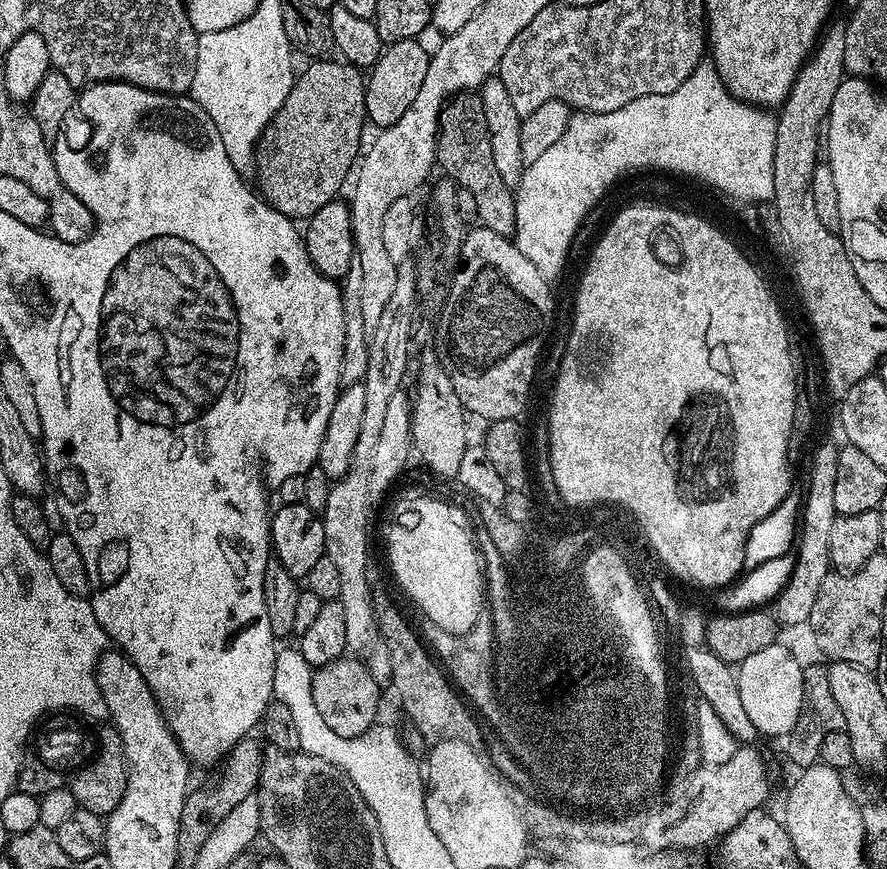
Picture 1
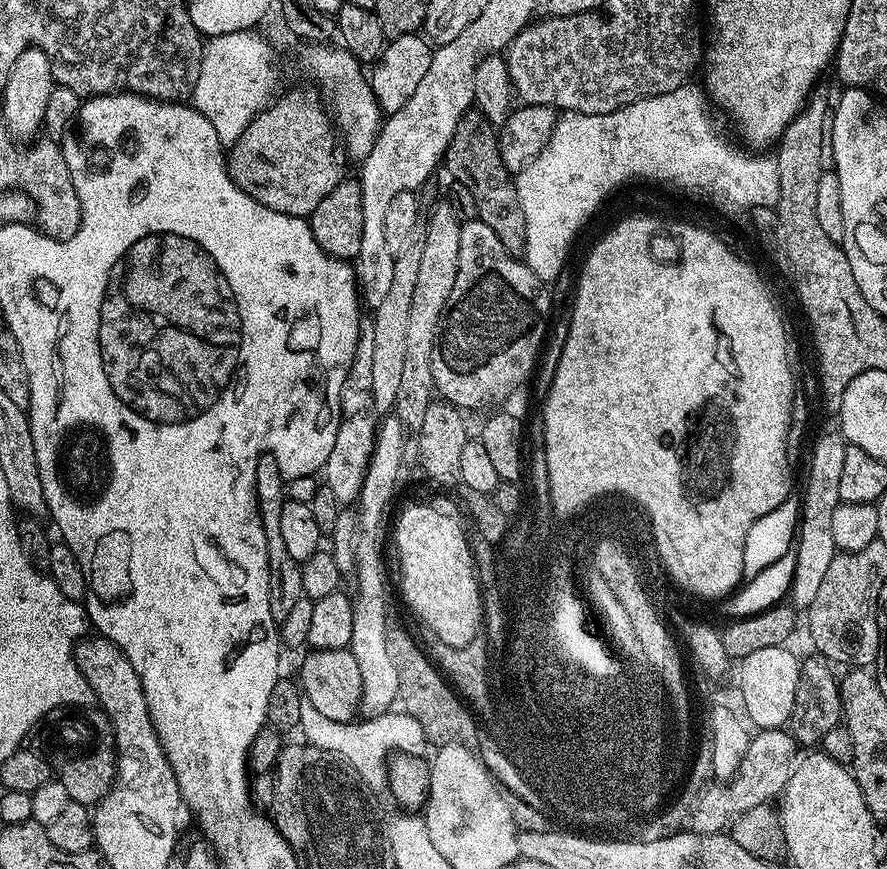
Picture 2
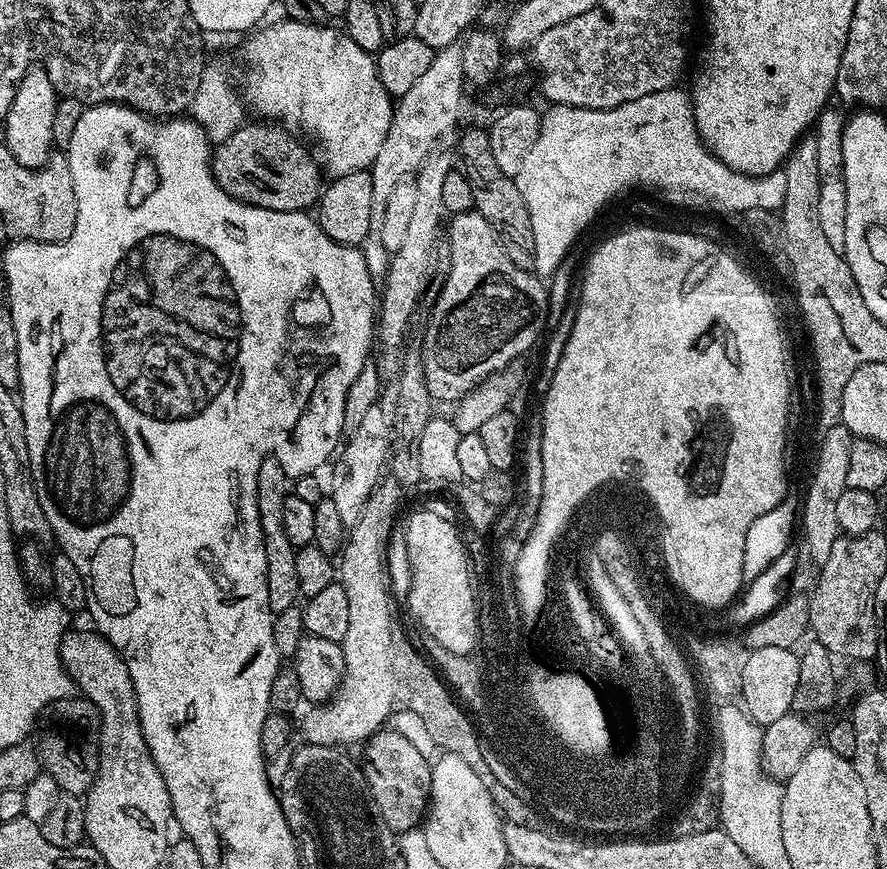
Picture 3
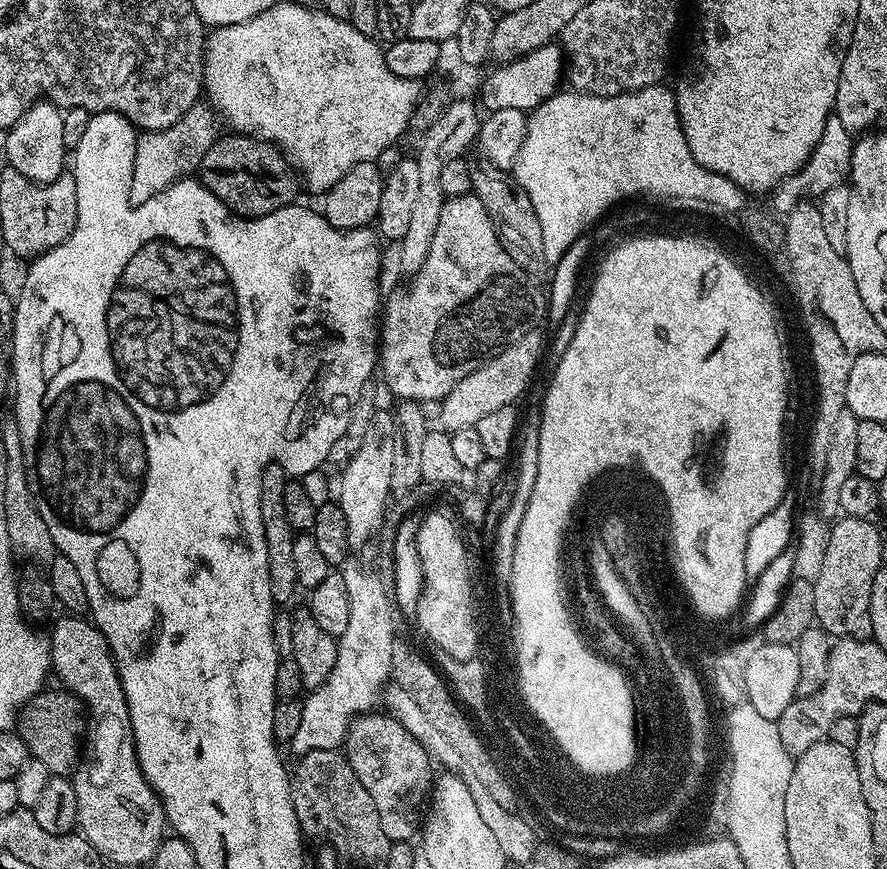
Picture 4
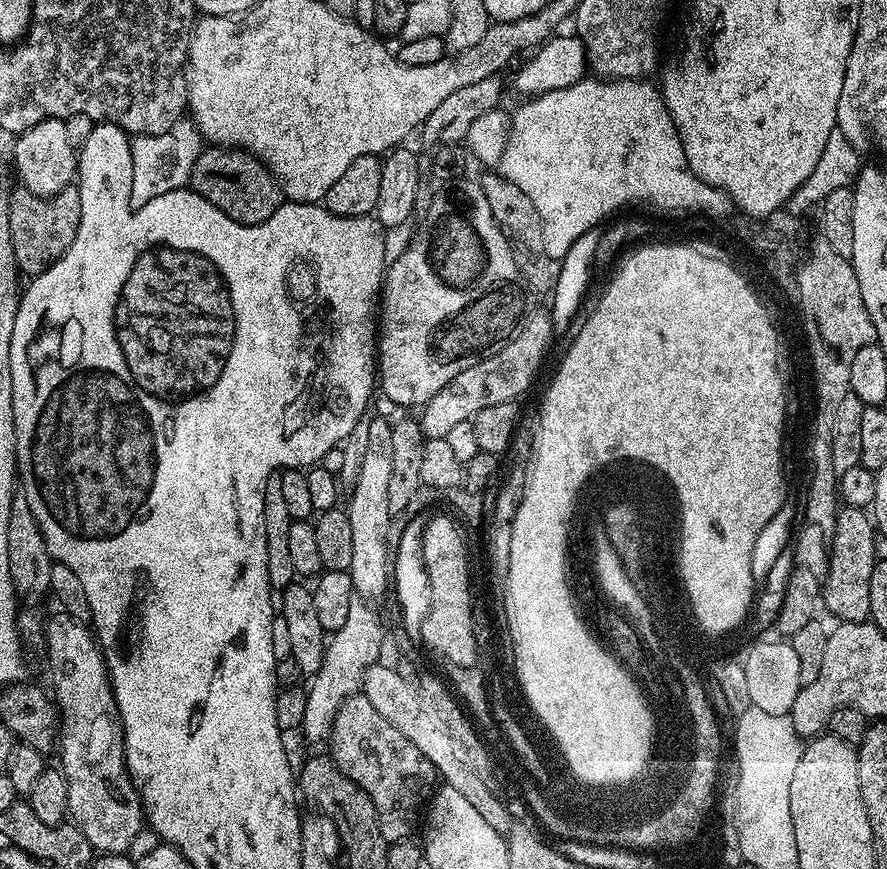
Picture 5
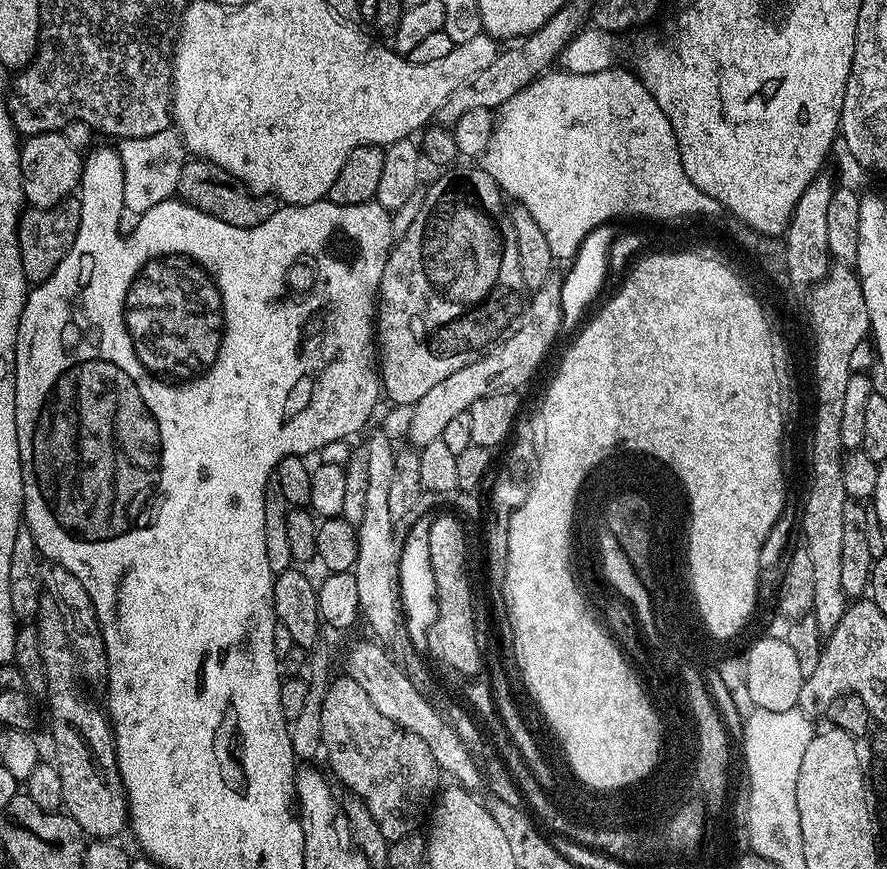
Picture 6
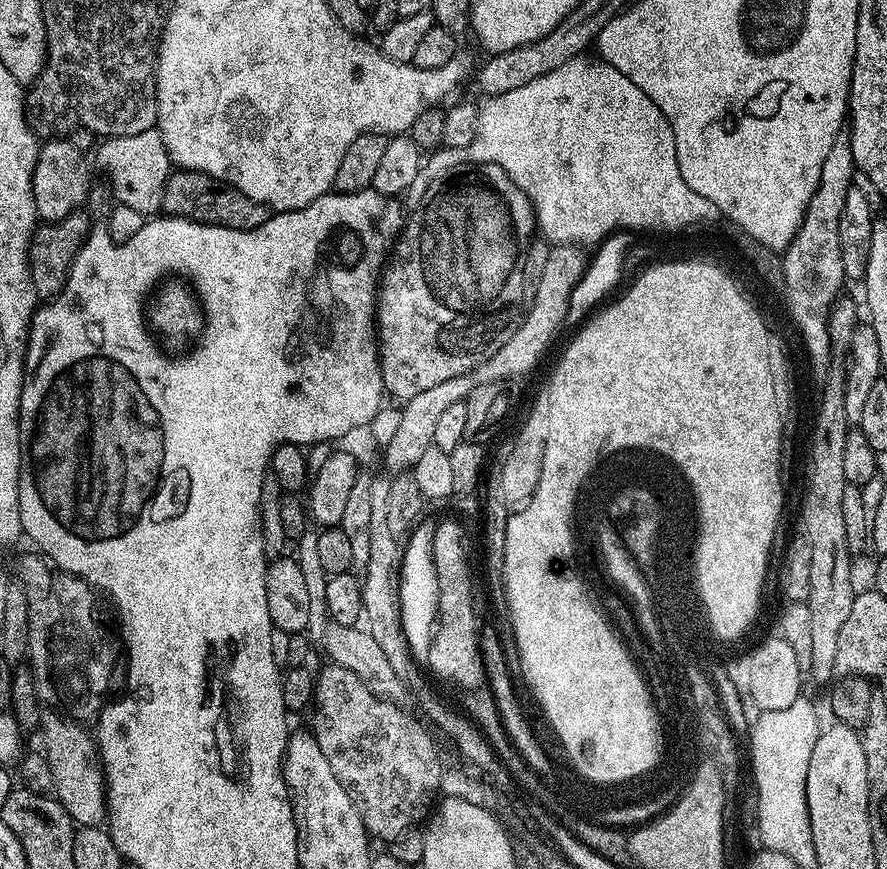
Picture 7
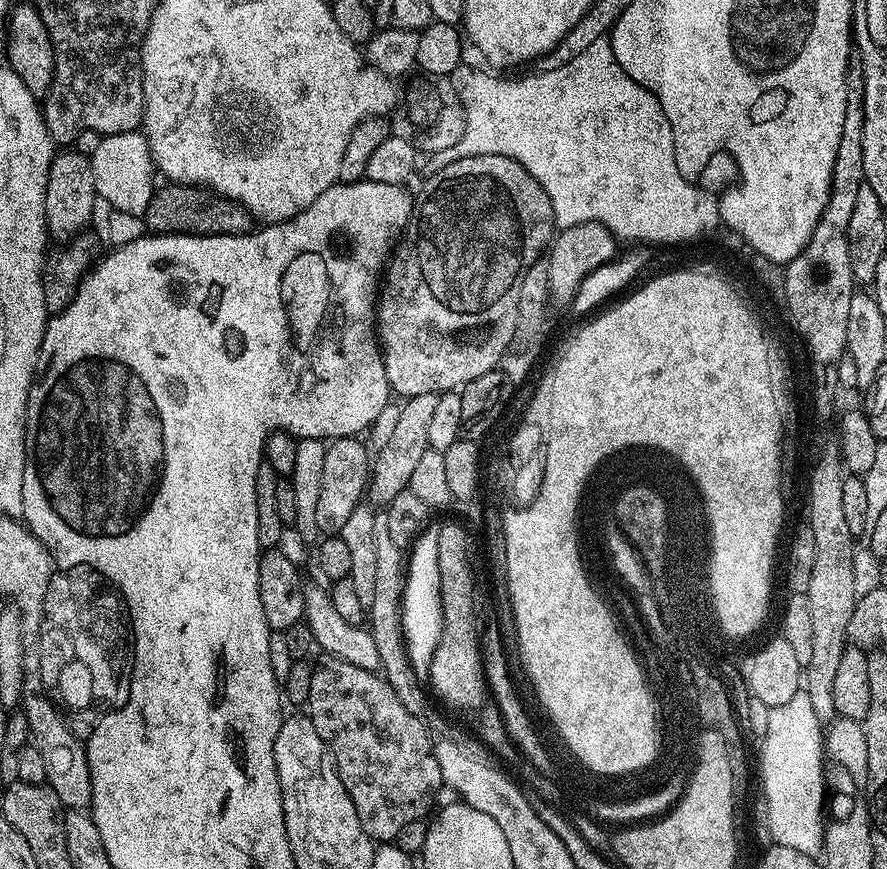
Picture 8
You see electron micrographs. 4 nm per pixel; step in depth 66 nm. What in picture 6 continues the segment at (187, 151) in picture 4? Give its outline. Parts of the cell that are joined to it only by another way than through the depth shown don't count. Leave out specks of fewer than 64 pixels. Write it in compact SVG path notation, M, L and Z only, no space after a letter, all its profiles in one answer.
M171 127L146 138L130 138L119 141L118 151L122 160L122 198L129 213L143 214L154 206L176 196L178 178L182 178L182 166L186 159L184 141Z

